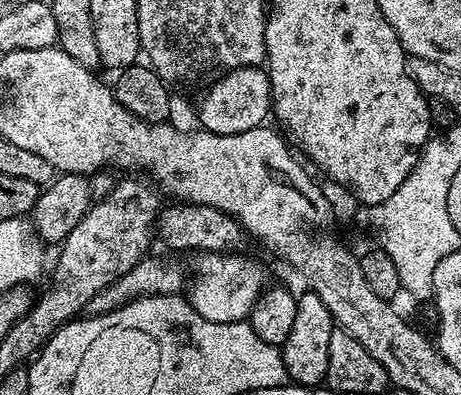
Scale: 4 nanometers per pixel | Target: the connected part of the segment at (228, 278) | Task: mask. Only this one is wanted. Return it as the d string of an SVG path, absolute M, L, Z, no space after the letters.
M206 251L196 256L197 272L194 275L192 272L187 298L200 315L207 317L207 321L240 323L248 320L255 301L265 290L264 269L255 260L241 254Z

